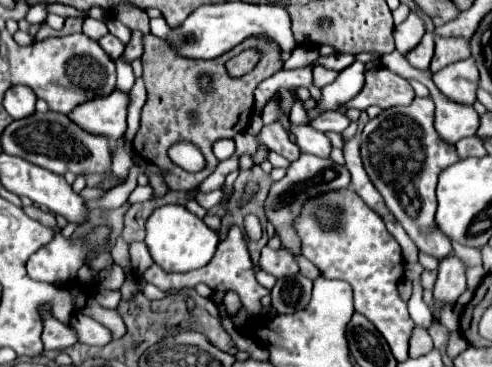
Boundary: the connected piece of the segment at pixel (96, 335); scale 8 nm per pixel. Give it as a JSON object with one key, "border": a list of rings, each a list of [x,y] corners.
{"border":[[[77,312],[71,318],[71,328],[77,330],[79,342],[89,344],[89,346],[105,346],[113,340],[109,328],[105,328],[103,324],[99,324],[97,320],[93,320],[91,316],[85,316],[81,312]]]}

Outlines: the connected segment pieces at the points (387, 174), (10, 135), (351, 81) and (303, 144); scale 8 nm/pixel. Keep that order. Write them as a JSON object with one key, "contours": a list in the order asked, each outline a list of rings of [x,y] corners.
{"contours":[[[[415,98],[409,106],[393,106],[383,110],[377,118],[371,118],[361,134],[361,158],[373,186],[385,200],[385,206],[405,228],[415,246],[435,256],[445,258],[451,252],[449,238],[435,224],[435,186],[437,176],[447,166],[457,164],[461,158],[453,144],[441,140],[433,128],[435,104],[431,98]]],[[[33,112],[27,118],[11,122],[5,132],[1,134],[3,150],[11,156],[25,158],[53,174],[65,174],[73,172],[75,176],[89,176],[89,174],[103,174],[111,168],[111,144],[107,136],[97,136],[75,122],[69,120],[69,116],[61,112]]],[[[355,62],[351,64],[351,68],[345,68],[343,72],[339,72],[337,80],[333,84],[329,84],[327,88],[321,88],[321,102],[317,102],[317,106],[307,112],[309,118],[317,118],[321,114],[321,110],[337,110],[339,104],[355,98],[361,88],[365,84],[365,64],[363,62]]],[[[291,124],[291,130],[297,138],[301,152],[307,152],[319,158],[329,158],[333,146],[331,146],[331,140],[323,132],[317,132],[311,126],[293,126],[293,124]]]]}

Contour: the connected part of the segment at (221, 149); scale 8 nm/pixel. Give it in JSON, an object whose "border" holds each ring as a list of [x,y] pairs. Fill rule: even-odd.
{"border":[[[224,139],[224,141],[217,141],[213,145],[213,153],[219,161],[228,159],[236,150],[233,139]]]}

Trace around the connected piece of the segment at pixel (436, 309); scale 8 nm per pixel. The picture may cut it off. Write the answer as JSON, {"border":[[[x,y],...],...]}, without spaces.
{"border":[[[453,256],[453,258],[445,258],[439,264],[439,276],[433,288],[433,322],[439,322],[441,318],[441,310],[445,304],[455,306],[457,298],[467,290],[467,282],[465,282],[465,266],[463,262]]]}

